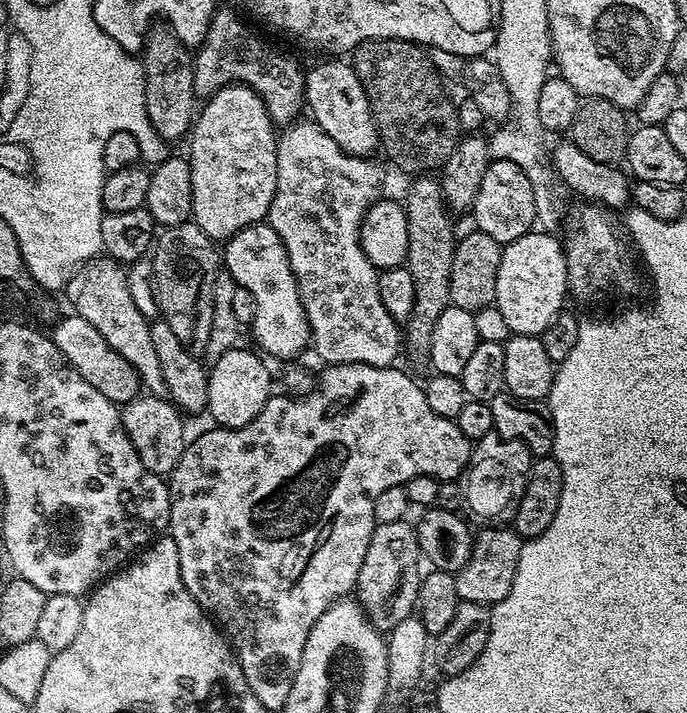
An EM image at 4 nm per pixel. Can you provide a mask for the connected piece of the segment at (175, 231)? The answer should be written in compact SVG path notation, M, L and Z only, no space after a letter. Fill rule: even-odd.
M189 222L164 228L155 241L150 257L154 268L154 282L157 284L156 300L160 304L160 316L168 323L170 330L174 330L178 342L182 342L192 352L203 353L210 336L210 322L214 316L214 278L222 264L217 245L195 222Z

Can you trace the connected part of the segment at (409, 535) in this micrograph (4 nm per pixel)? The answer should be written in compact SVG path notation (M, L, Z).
M402 519L398 522L377 524L370 538L370 546L366 546L366 558L362 558L362 570L358 570L355 599L369 623L381 634L391 632L394 626L398 626L398 622L413 615L416 607L416 595L422 575L422 557L416 529L408 523L407 519Z

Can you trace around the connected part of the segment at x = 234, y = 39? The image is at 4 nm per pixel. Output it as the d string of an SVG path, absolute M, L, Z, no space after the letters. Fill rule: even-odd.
M221 7L212 16L212 25L204 35L203 44L199 45L195 53L194 63L193 90L197 97L212 96L219 88L224 88L233 82L245 84L262 98L273 125L276 126L293 123L305 107L305 69L303 67L300 69L286 53L279 52L274 45L251 36L247 26L240 21L239 14L231 12L228 8Z

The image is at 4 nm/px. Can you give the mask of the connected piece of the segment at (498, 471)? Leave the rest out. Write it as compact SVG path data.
M494 430L475 441L472 456L462 477L462 491L467 511L481 516L484 522L508 522L513 519L522 490L530 474L534 457L526 445L517 440L502 438Z

